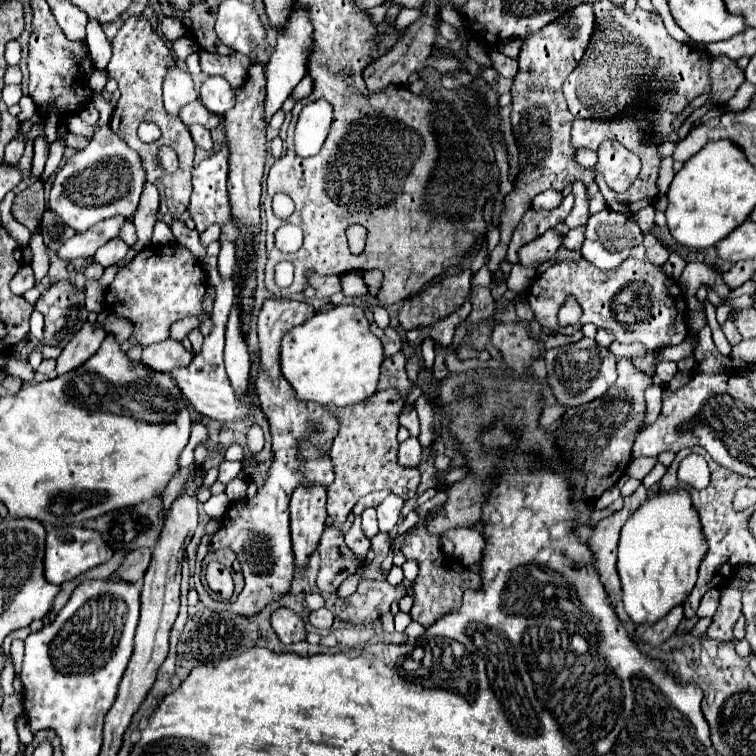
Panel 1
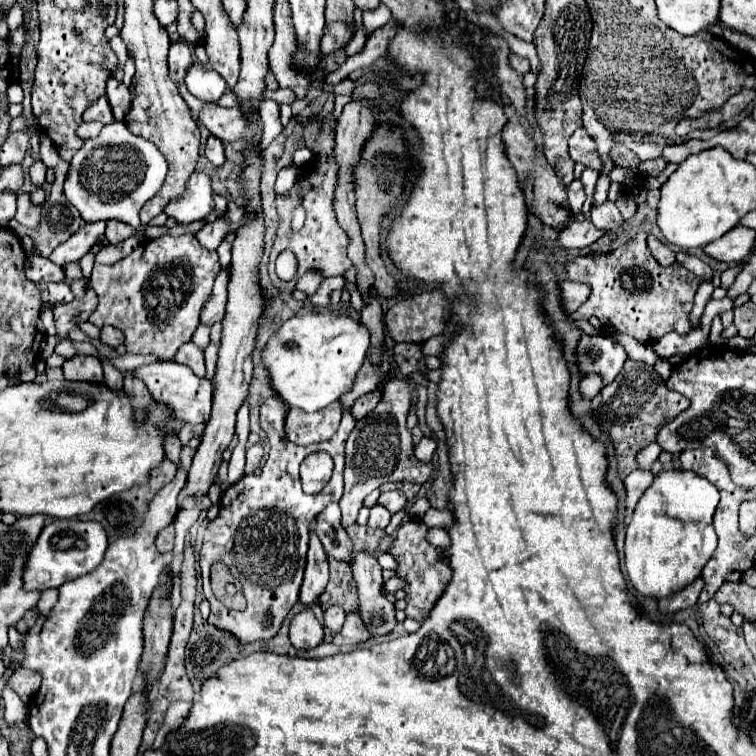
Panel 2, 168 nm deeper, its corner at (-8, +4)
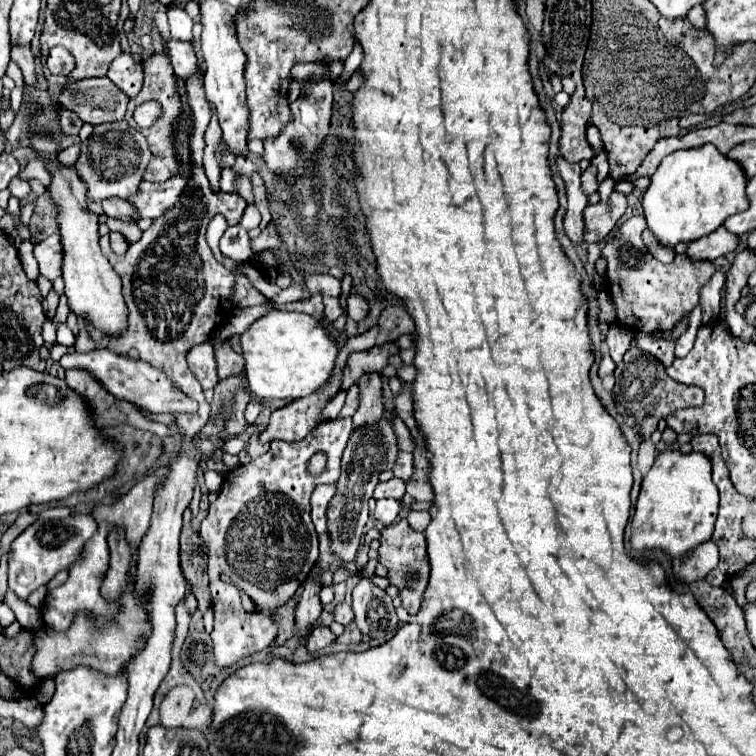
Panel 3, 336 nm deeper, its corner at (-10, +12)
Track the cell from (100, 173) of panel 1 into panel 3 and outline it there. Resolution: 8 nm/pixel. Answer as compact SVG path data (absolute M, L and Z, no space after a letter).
M125 120L107 122L95 126L93 134L81 142L81 154L75 162L75 172L87 184L87 198L93 202L101 202L107 198L123 198L129 200L139 192L139 184L143 182L143 172L151 160L151 150L147 138L131 128Z

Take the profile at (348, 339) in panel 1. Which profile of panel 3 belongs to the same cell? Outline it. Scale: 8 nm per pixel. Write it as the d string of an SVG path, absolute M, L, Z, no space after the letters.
M271 310L241 334L249 388L261 398L297 400L321 390L335 368L339 340L331 338L321 320L303 312Z

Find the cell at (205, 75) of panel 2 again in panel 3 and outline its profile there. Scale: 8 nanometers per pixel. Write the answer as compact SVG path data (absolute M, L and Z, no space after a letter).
M171 38L167 48L169 48L173 70L179 78L187 78L191 76L191 72L195 72L195 68L201 68L191 42L177 42Z

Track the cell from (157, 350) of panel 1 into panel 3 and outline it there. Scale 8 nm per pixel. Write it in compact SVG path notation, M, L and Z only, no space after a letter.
M197 344L195 348L191 348L191 352L187 352L187 364L205 390L217 384L217 364L211 344Z

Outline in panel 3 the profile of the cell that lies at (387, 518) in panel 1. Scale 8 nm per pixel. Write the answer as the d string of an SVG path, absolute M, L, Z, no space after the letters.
M391 478L389 482L379 482L375 486L375 494L373 494L375 500L381 500L381 498L401 500L403 496L405 496L405 482L401 478Z

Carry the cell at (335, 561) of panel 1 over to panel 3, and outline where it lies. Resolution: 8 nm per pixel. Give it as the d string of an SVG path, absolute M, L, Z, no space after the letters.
M321 484L319 488L315 488L313 496L311 496L311 518L315 524L317 534L327 534L327 504L331 502L331 498L335 496L335 486L333 484Z

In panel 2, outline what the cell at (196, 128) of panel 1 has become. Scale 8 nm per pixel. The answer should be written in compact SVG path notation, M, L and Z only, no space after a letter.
M209 136L207 144L205 144L205 156L207 160L219 168L225 162L225 154L223 154L223 142L219 142L215 136Z

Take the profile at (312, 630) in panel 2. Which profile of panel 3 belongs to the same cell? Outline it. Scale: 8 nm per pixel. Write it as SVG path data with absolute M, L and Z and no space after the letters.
M315 626L309 632L309 636L305 640L305 646L307 646L309 652L317 652L317 650L325 648L327 644L331 644L333 640L335 640L335 634L327 626Z

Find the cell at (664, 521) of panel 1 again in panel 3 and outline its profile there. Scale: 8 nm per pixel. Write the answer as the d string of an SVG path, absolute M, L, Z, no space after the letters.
M663 450L641 482L635 516L631 520L631 550L645 552L659 548L671 560L683 558L711 540L717 504L719 494L711 480L709 458L701 452L681 454L679 450Z

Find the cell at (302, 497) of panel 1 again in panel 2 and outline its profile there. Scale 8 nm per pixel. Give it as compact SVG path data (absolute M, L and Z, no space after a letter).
M311 530L311 542L309 542L309 552L307 552L307 568L305 568L305 578L303 578L301 592L299 592L299 602L303 606L319 604L319 596L323 594L327 580L329 580L327 554L321 548L321 542L317 540L315 532Z

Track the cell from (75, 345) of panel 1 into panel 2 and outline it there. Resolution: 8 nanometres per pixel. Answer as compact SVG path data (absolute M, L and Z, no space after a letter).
M75 356L73 360L67 360L63 364L65 380L71 382L93 382L93 384L105 384L103 380L103 366L93 356Z

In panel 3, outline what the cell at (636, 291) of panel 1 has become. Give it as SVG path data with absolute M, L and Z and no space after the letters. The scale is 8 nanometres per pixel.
M643 216L627 218L619 226L615 238L607 242L601 256L607 260L605 276L611 284L609 294L617 312L617 320L633 332L651 334L659 328L671 330L683 314L691 312L697 306L699 290L711 280L711 276L715 274L715 266L709 260L691 260L685 254L677 254L675 262L671 264L661 264L647 252L641 240L643 228Z

